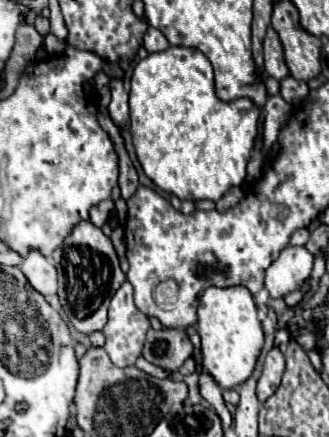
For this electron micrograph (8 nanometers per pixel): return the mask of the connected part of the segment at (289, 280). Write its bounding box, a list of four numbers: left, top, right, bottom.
[264,246,312,298]

